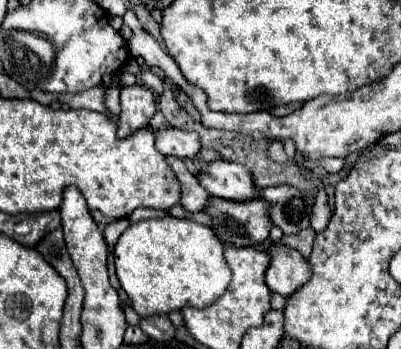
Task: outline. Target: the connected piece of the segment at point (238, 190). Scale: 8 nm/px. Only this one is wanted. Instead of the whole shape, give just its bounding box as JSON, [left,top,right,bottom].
[197,159,255,199]

